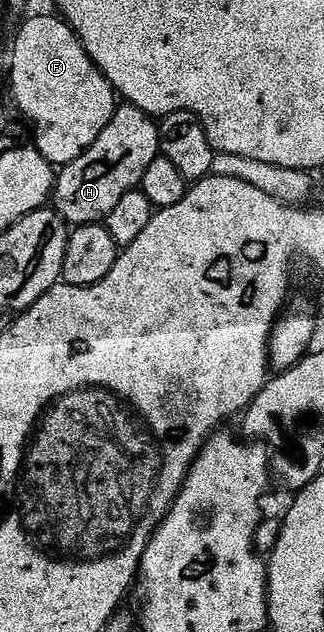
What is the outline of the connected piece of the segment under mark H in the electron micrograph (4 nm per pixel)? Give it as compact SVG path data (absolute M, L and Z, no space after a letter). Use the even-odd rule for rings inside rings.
M122 103L115 108L112 119L100 139L72 163L61 166L54 182L52 205L67 226L96 225L105 222L124 195L135 192L144 179L152 159L160 156L159 122L134 105Z

